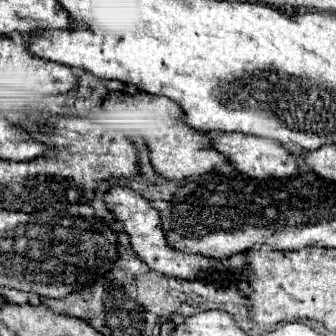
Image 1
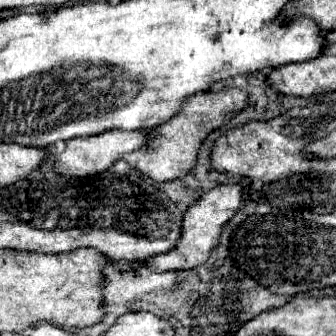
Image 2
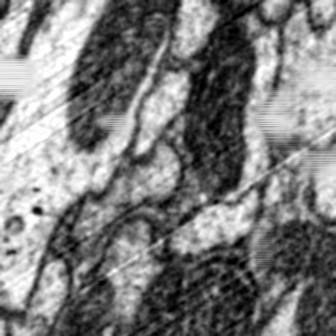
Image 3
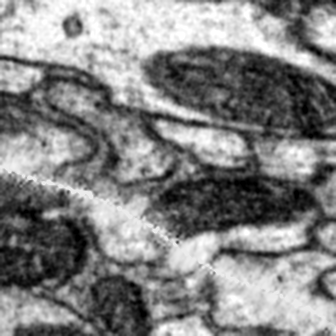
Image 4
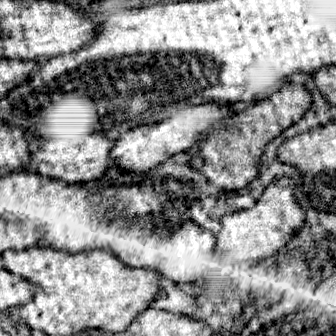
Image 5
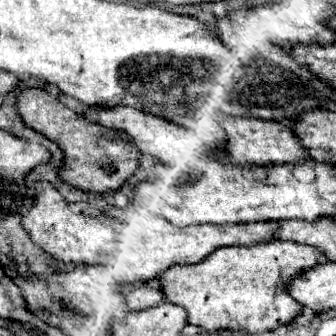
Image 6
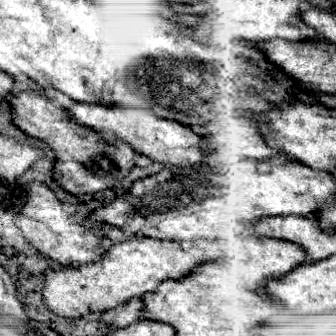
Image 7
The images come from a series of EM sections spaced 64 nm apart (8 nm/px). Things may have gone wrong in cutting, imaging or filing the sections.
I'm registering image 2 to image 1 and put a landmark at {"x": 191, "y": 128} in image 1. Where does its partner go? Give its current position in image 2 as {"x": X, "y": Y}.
{"x": 144, "y": 128}

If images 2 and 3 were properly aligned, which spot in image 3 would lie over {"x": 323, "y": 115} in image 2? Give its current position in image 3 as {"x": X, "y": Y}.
{"x": 83, "y": 309}

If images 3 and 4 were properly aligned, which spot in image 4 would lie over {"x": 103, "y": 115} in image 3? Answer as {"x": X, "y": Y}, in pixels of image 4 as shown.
{"x": 200, "y": 90}

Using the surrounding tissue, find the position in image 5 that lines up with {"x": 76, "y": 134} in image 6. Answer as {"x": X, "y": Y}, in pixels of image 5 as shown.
{"x": 263, "y": 129}

